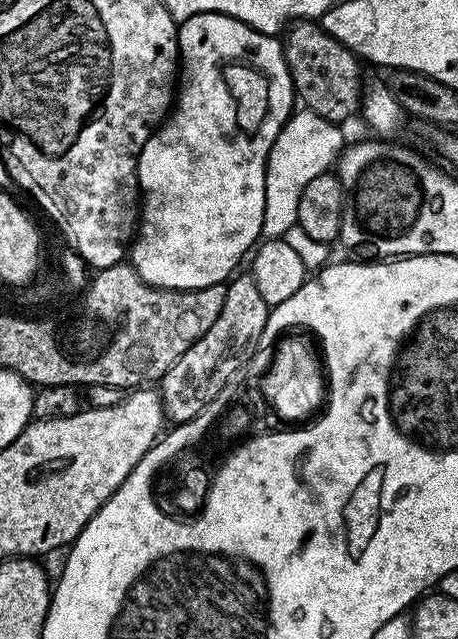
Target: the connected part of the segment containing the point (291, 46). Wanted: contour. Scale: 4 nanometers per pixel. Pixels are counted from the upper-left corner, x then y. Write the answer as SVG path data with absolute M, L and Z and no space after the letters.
M296 21L286 34L287 38L282 39L283 59L291 73L298 101L306 109L317 112L317 116L336 124L343 124L346 118L354 114L356 117L361 110L365 85L364 67L360 59L336 38L326 34L318 21Z

